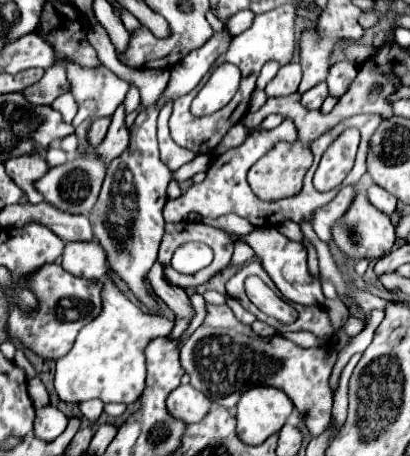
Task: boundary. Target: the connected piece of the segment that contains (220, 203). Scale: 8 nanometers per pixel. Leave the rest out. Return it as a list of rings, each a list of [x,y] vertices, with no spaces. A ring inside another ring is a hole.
[[[283,121],[280,127],[270,129],[270,131],[268,131],[268,129],[262,129],[262,127],[258,127],[256,131],[252,131],[240,147],[230,149],[230,151],[226,151],[226,153],[222,153],[222,155],[216,157],[216,161],[210,165],[210,169],[208,169],[208,173],[206,173],[206,179],[204,179],[202,183],[192,185],[192,187],[190,187],[184,195],[180,195],[178,199],[168,199],[168,203],[166,203],[166,207],[164,207],[164,219],[166,219],[168,223],[178,223],[178,221],[186,219],[186,215],[188,215],[190,211],[196,211],[196,213],[200,213],[202,217],[212,217],[212,219],[222,217],[222,215],[226,215],[226,213],[236,213],[236,215],[248,219],[254,227],[260,227],[260,229],[270,229],[270,227],[276,227],[276,225],[280,225],[280,223],[284,223],[284,221],[292,221],[292,223],[298,223],[298,225],[302,225],[302,223],[312,223],[314,211],[318,211],[318,207],[324,207],[326,203],[330,203],[330,199],[334,199],[334,195],[340,191],[340,187],[336,187],[336,189],[330,191],[330,193],[320,193],[320,191],[316,191],[314,185],[312,185],[312,175],[314,175],[314,171],[316,171],[316,167],[318,167],[318,163],[320,163],[324,151],[330,147],[330,143],[332,143],[340,133],[330,131],[328,135],[324,135],[324,137],[320,137],[320,139],[316,139],[316,141],[310,143],[310,149],[312,149],[312,153],[314,153],[314,163],[312,163],[312,167],[308,169],[306,179],[304,179],[304,187],[302,187],[302,191],[300,191],[298,195],[288,197],[288,199],[280,199],[280,201],[270,201],[270,203],[266,203],[266,201],[260,201],[258,197],[254,197],[254,193],[250,191],[248,181],[246,181],[246,173],[248,173],[248,169],[254,164],[254,160],[259,160],[269,149],[272,149],[276,143],[281,141],[293,143],[296,138],[295,130],[292,121]]]

